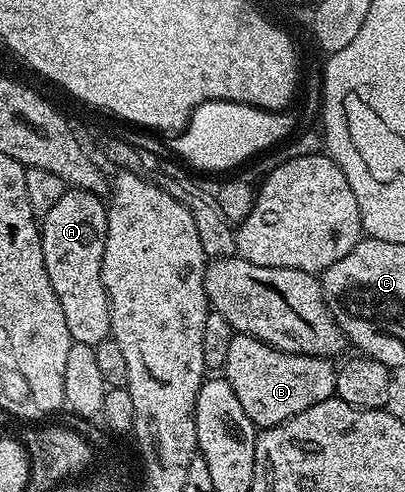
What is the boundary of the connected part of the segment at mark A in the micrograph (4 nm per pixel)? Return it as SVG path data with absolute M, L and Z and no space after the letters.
M69 188L59 198L59 202L43 215L39 227L41 245L43 246L43 262L47 266L47 278L59 298L59 306L63 306L63 318L67 318L67 330L75 344L91 344L110 339L111 310L109 295L103 286L103 250L107 234L107 204L96 192L88 192L82 188Z

